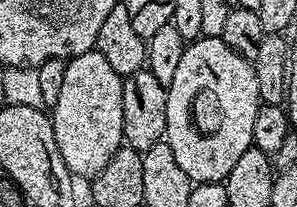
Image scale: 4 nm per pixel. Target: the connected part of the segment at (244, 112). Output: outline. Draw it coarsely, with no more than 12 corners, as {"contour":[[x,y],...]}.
{"contour":[[218,36],[185,47],[164,134],[193,184],[253,147],[253,61]]}

